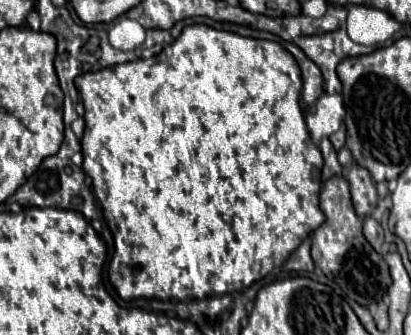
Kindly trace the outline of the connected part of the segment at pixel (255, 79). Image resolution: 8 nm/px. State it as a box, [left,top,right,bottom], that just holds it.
[76,25,324,299]

